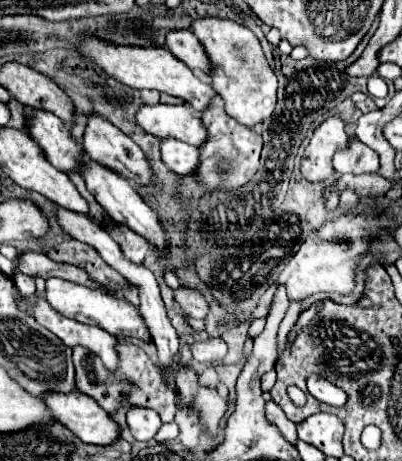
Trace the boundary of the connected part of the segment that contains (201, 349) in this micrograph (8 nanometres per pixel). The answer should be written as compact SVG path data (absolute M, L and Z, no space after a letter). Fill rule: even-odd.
M208 338L192 345L192 354L197 362L220 362L228 354L228 344L222 338Z

